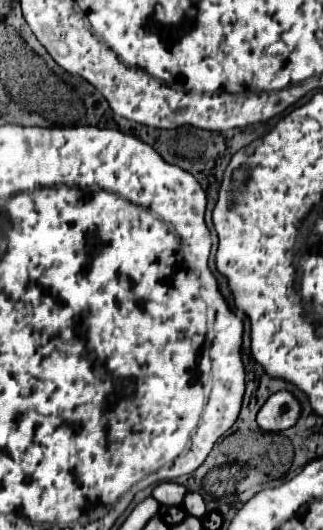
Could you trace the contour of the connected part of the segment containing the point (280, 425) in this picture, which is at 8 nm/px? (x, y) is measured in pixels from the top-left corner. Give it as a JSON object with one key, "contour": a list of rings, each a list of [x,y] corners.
{"contour":[[[276,392],[260,408],[256,422],[266,432],[278,432],[294,426],[298,414],[300,414],[300,404],[290,392]]]}

